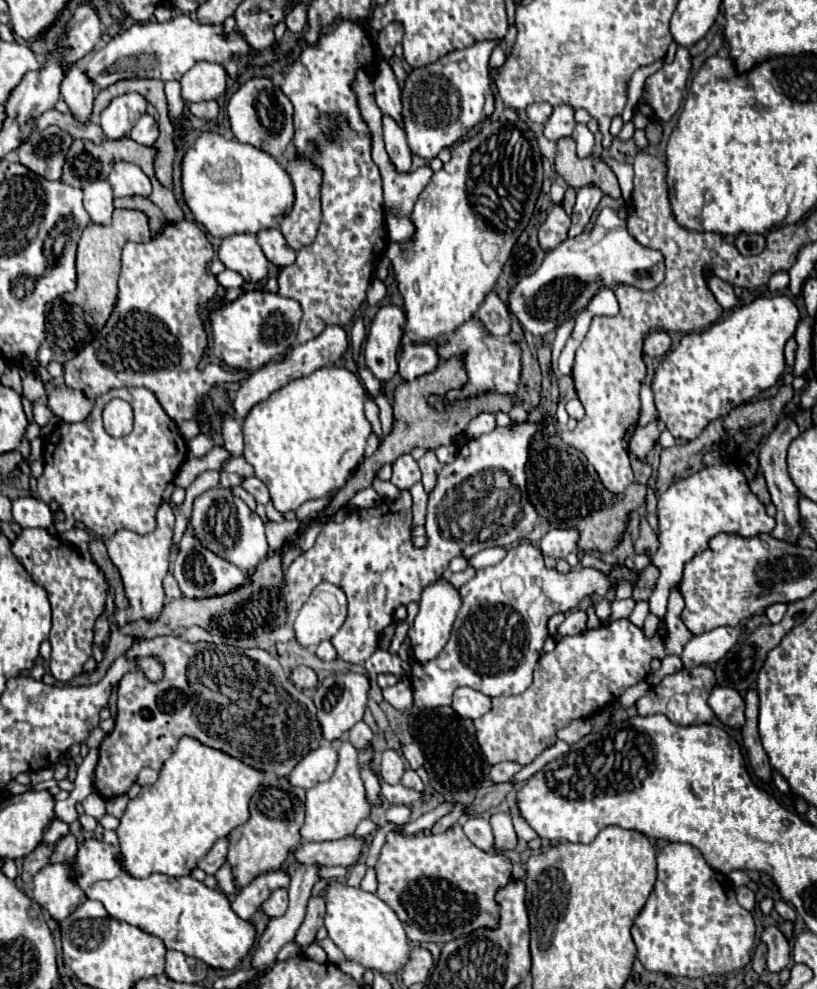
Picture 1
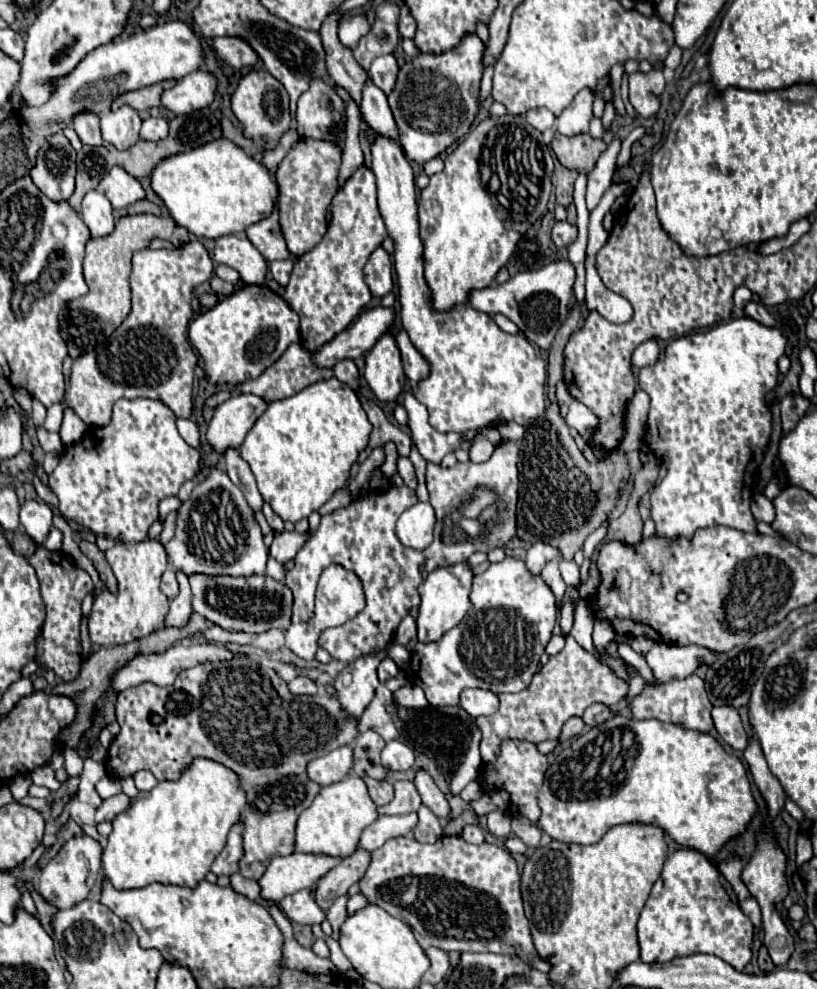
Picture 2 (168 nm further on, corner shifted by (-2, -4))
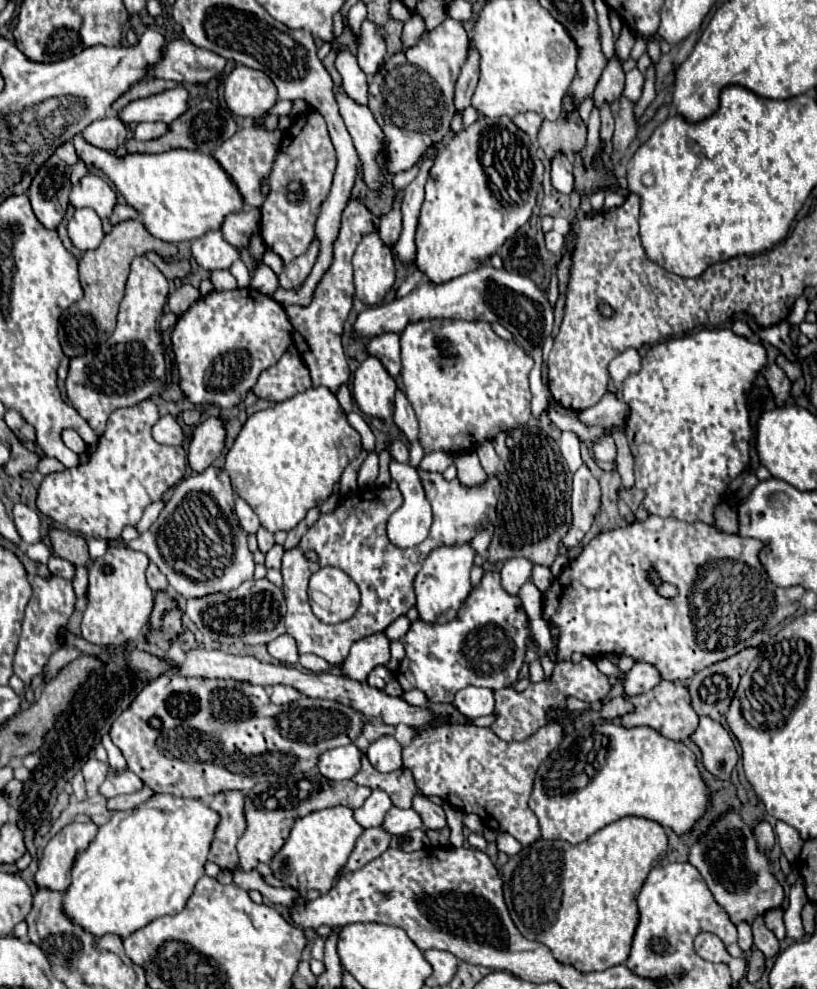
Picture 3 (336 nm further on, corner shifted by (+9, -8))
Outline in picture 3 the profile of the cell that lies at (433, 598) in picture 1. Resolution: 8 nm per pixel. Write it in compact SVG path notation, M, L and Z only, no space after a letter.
M472 544L456 546L438 546L422 562L422 570L416 576L416 608L424 622L448 622L456 616L462 602L470 594L470 570L474 566L474 548Z

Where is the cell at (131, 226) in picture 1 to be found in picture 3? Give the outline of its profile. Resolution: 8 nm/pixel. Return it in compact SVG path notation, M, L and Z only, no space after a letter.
M126 220L116 224L112 232L104 236L102 244L96 250L84 252L80 260L80 282L84 286L84 298L74 302L68 310L64 310L60 318L60 344L66 356L82 356L86 354L86 350L94 350L112 336L116 328L118 306L124 298L124 286L130 274L130 262L134 260L134 256L146 252L156 252L164 260L170 260L178 254L178 248L176 244L152 238L152 234L144 230L140 220Z

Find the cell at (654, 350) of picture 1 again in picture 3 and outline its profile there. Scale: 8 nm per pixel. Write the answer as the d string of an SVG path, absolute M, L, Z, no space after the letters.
M634 348L624 350L622 354L618 354L618 356L608 364L610 378L614 380L618 392L622 390L622 382L626 380L626 376L636 374L638 370L640 370L640 356L638 356L638 352L636 352Z

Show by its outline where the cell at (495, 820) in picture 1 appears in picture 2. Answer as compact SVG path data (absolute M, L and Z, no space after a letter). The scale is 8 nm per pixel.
M489 812L487 814L487 826L493 836L507 838L511 834L511 816L505 812Z

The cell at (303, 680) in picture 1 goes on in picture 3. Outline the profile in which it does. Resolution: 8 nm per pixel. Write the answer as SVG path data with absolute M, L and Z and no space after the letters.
M272 686L272 694L270 694L270 700L274 704L290 704L294 700L300 698L300 692L298 690L292 690L290 686Z

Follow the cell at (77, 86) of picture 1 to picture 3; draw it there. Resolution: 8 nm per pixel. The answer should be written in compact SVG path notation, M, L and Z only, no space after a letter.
M82 136L74 138L76 152L80 160L88 166L100 168L114 184L114 188L126 198L138 214L146 230L164 242L196 240L200 234L218 230L224 218L242 208L242 198L236 184L228 178L222 166L212 154L200 154L192 150L168 150L162 154L124 154L116 156L112 152L100 150Z

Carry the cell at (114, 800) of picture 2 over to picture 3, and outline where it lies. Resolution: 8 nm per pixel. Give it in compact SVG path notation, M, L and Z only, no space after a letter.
M144 786L142 790L138 792L132 792L132 794L124 794L124 796L116 796L112 800L108 800L108 808L110 810L132 810L140 804L144 804L146 800L150 800L154 796L154 790Z

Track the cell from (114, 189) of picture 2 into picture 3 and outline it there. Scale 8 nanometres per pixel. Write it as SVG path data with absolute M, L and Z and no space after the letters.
M88 174L72 188L70 204L74 208L92 208L100 218L108 218L116 206L116 192L100 176Z

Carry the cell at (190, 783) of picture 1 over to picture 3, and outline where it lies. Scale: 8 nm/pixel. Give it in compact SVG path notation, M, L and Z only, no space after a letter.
M154 794L146 804L130 812L116 812L112 820L100 826L90 846L78 854L72 866L72 884L64 892L64 914L94 936L116 934L128 938L152 920L184 910L196 882L204 876L204 862L210 850L212 834L220 816L194 798L172 798L170 794Z

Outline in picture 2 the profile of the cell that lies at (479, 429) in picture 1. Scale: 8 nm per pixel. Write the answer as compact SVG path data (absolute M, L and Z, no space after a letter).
M477 436L469 448L469 458L473 462L485 462L493 452L493 444L485 436Z

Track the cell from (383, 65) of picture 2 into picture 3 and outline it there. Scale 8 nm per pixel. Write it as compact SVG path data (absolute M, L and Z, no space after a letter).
M364 20L360 26L360 48L358 48L360 68L368 76L372 76L384 62L384 56L386 56L384 38L378 34L376 24L372 20Z

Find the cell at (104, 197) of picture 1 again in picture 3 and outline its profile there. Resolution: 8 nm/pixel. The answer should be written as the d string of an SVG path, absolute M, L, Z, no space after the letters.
M76 210L68 220L68 236L80 252L94 250L104 238L102 222L94 210Z

